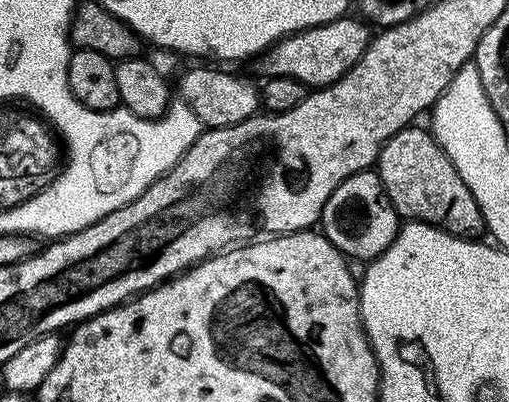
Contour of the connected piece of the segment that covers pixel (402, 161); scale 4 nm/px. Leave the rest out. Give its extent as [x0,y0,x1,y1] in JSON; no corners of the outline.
[377,127,484,239]

